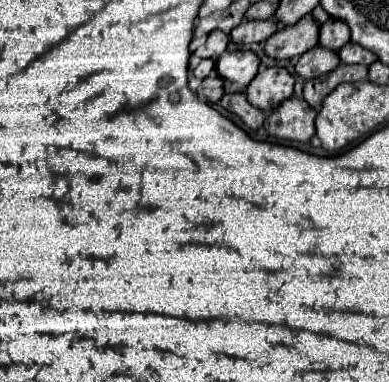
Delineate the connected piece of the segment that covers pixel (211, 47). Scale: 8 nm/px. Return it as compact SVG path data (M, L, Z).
M212 31L212 33L208 35L208 41L206 41L202 47L198 47L194 53L196 53L198 57L202 57L202 59L206 59L206 57L216 59L216 57L220 57L220 55L226 51L228 41L230 41L230 39L228 39L226 33L222 33L222 31Z

